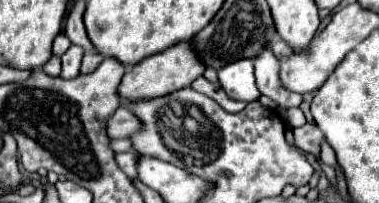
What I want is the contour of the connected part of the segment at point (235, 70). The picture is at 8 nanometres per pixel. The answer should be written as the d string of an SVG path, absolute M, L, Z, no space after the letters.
M236 60L234 64L226 64L218 70L218 80L224 92L234 100L252 102L260 98L260 92L254 82L252 60Z

